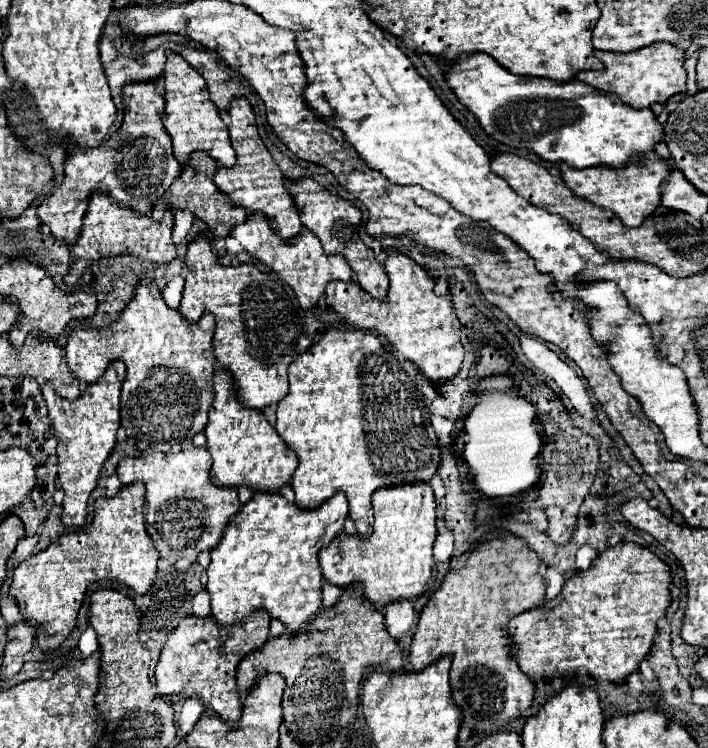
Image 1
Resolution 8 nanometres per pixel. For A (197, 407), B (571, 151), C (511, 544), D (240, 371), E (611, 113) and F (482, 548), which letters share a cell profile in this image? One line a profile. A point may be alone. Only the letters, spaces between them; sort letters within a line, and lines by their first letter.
A
B E
C F
D

